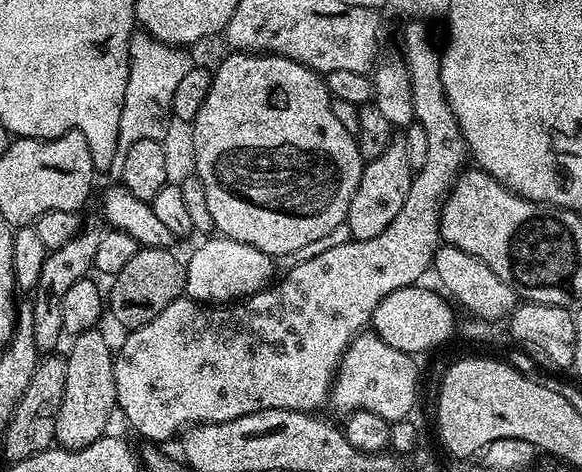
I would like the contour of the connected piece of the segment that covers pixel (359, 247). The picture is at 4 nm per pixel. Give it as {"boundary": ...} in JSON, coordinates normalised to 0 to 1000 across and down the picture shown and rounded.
{"boundary":[[[708,42],[701,47],[703,55],[694,64],[694,114],[692,129],[701,144],[701,165],[708,172],[708,193],[711,195],[711,237],[715,239],[715,258],[725,271],[732,271],[732,290],[739,307],[732,328],[732,347],[722,360],[713,362],[704,407],[698,415],[698,432],[691,432],[684,458],[663,475],[663,492],[636,508],[600,508],[595,517],[581,517],[581,525],[560,525],[560,534],[552,534],[548,542],[540,542],[534,551],[526,551],[512,559],[505,570],[493,574],[481,600],[476,595],[466,610],[455,610],[435,623],[431,631],[421,631],[411,644],[345,644],[330,638],[321,627],[313,627],[299,636],[258,686],[244,686],[225,701],[227,708],[215,720],[196,750],[192,778],[196,780],[196,814],[199,816],[199,856],[204,875],[213,875],[213,886],[242,919],[244,926],[254,928],[256,939],[282,941],[287,928],[301,930],[314,922],[325,903],[345,903],[356,894],[388,894],[392,890],[409,890],[412,881],[430,881],[452,869],[519,869],[524,873],[548,871],[548,860],[565,850],[570,831],[570,809],[577,801],[577,788],[584,782],[584,765],[591,758],[591,748],[598,744],[598,731],[612,718],[612,710],[620,706],[634,689],[639,663],[670,627],[670,619],[684,619],[684,610],[713,606],[723,595],[722,587],[732,583],[742,570],[742,553],[751,530],[759,519],[756,502],[756,445],[763,436],[763,424],[777,407],[784,379],[790,375],[806,341],[808,328],[804,307],[797,303],[797,288],[790,278],[790,265],[773,220],[766,212],[766,195],[759,186],[759,153],[756,150],[758,108],[742,91],[742,81],[735,74],[735,64],[727,44]]]}

